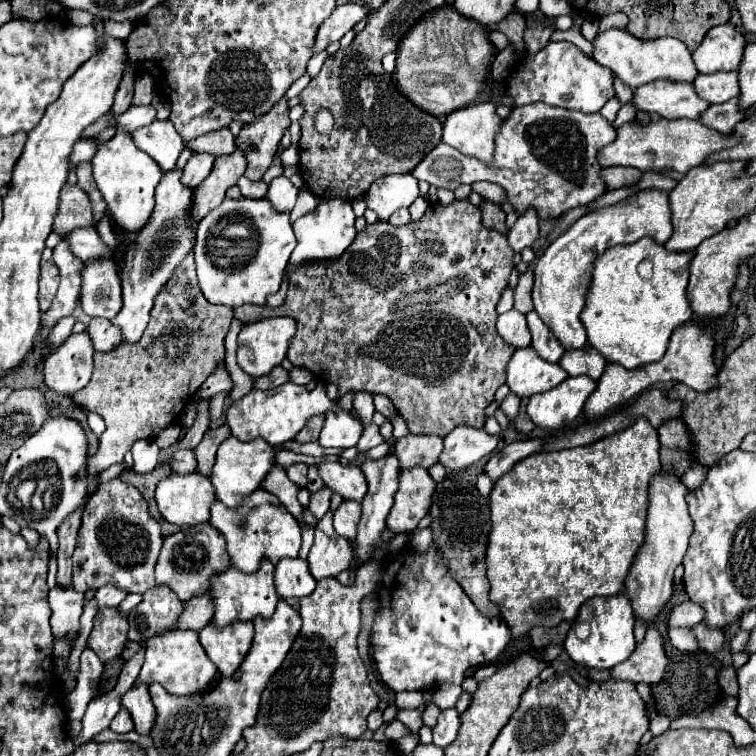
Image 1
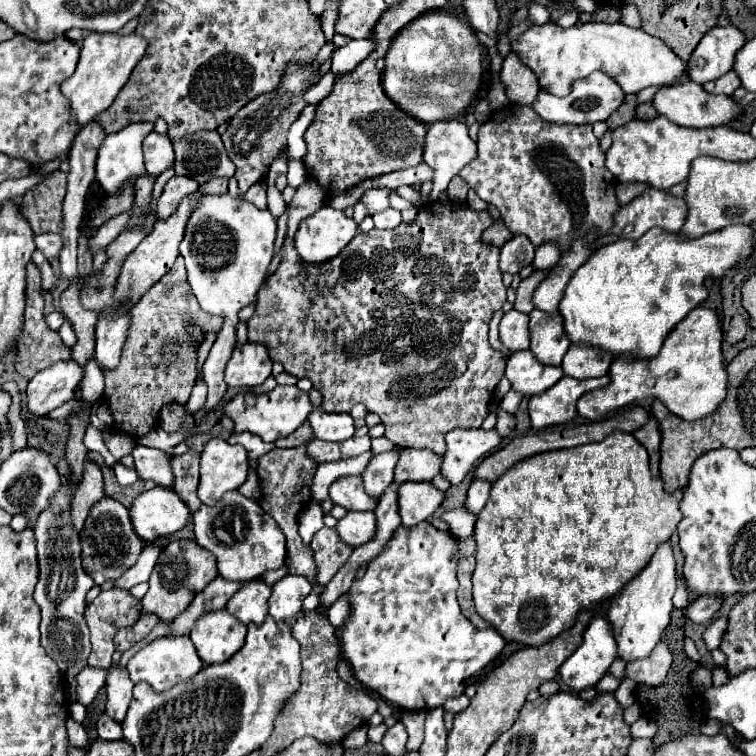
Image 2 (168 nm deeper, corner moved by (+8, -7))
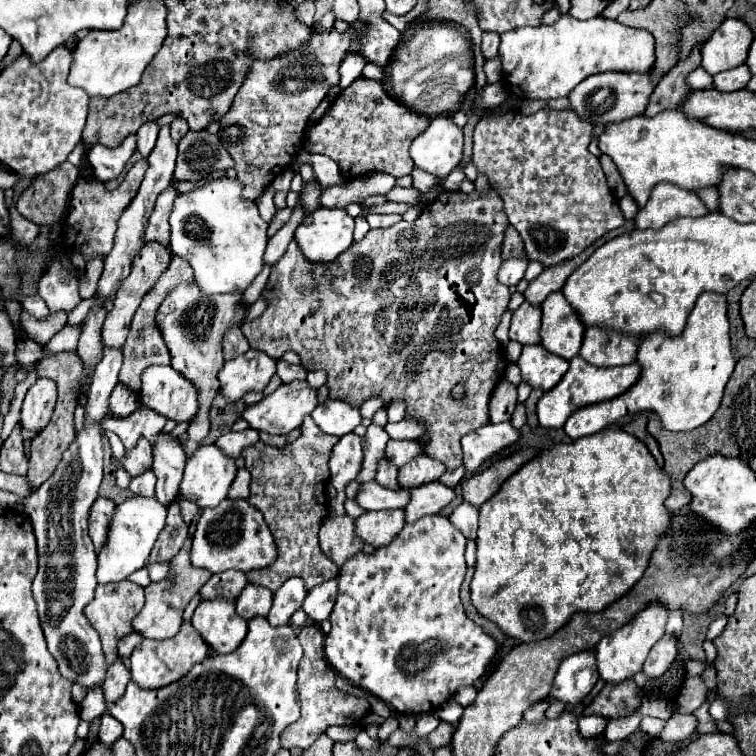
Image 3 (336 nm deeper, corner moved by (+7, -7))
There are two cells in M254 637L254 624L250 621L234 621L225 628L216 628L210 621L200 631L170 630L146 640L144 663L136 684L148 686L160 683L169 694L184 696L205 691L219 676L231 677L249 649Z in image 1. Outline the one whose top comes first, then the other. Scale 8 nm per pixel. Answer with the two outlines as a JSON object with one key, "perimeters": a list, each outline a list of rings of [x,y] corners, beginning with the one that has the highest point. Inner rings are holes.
{"perimeters":[[[[212,620],[198,634],[205,653],[217,666],[219,676],[231,677],[251,649],[254,624],[252,620],[234,621],[225,628],[216,628]]],[[[170,630],[146,640],[144,663],[136,684],[148,686],[160,683],[169,694],[184,696],[205,691],[219,678],[217,666],[210,661],[203,649],[198,632]]]]}

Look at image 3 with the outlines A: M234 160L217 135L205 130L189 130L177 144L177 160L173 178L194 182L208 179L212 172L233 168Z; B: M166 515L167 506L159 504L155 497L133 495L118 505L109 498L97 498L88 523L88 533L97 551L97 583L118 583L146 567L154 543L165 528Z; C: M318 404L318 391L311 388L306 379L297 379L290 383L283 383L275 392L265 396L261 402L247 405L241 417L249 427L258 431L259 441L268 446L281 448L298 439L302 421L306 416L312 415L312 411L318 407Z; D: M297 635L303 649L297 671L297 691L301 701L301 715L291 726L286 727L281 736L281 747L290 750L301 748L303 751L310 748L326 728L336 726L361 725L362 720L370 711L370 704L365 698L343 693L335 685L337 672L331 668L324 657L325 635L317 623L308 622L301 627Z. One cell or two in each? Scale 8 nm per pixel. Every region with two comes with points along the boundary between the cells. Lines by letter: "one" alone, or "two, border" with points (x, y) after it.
A: one
B: two, border (117, 505), (113, 509), (105, 539), (98, 551)
C: two, border (300, 427), (281, 434), (262, 430), (258, 431)
D: one

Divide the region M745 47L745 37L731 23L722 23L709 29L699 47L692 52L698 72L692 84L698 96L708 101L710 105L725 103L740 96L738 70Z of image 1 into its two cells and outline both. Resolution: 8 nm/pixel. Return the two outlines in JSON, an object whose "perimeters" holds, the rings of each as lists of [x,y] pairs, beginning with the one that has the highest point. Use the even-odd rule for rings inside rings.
{"perimeters":[[[[731,23],[712,27],[692,52],[698,74],[738,71],[745,47],[745,37]]],[[[738,71],[697,74],[692,84],[698,96],[710,105],[725,103],[740,96]]]]}

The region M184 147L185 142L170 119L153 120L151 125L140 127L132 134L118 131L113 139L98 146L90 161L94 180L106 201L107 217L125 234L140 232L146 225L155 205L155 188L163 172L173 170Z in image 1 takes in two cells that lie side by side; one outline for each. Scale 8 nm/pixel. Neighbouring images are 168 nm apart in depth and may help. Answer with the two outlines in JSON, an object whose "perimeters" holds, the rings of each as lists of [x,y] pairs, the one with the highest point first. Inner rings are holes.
{"perimeters":[[[[170,119],[153,120],[151,125],[140,127],[132,136],[138,149],[152,157],[164,172],[173,170],[185,147],[185,142]]],[[[118,131],[113,139],[98,146],[90,162],[95,183],[106,201],[107,217],[116,222],[125,234],[140,232],[154,209],[155,188],[164,171],[145,151],[138,149],[132,134],[124,131]]]]}

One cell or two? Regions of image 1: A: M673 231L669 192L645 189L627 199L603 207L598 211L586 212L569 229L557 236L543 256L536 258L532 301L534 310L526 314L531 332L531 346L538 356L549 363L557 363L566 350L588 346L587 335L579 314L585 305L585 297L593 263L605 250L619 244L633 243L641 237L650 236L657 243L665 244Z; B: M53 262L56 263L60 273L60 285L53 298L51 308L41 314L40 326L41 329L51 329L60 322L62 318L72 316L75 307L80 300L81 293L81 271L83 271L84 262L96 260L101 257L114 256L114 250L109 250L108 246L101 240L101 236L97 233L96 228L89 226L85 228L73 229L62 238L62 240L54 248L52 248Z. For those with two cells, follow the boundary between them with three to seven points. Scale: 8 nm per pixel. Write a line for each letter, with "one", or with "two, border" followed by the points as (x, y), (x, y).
A: two, border (534, 309), (549, 330), (565, 350)
B: two, border (63, 238), (68, 242), (68, 248), (84, 261)

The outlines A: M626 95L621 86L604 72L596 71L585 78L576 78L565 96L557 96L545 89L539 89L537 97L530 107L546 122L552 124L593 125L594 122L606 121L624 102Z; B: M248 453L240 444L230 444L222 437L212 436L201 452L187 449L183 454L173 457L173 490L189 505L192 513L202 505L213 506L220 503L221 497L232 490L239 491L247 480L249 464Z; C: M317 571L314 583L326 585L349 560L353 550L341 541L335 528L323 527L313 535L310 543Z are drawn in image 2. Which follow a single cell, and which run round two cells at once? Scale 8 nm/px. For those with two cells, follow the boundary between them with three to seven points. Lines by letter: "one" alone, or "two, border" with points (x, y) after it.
A: one
B: two, border (201, 452), (199, 454), (199, 479), (196, 493), (202, 504)
C: one

